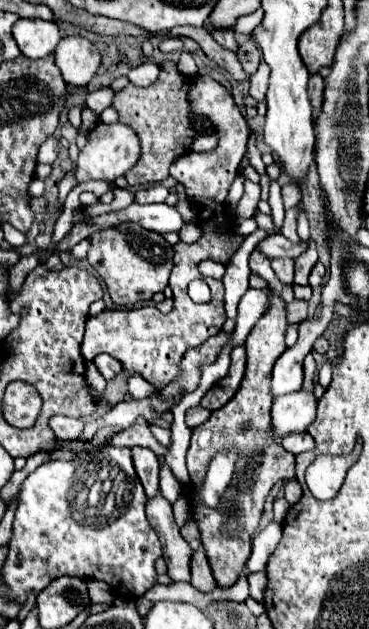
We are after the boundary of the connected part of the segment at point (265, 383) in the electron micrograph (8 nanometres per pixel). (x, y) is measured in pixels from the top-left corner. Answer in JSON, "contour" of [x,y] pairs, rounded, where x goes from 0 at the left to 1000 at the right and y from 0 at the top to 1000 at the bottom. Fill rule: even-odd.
{"contour":[[[734,467],[734,490],[729,496],[686,518],[680,531],[669,534],[664,553],[669,553],[669,591],[653,607],[653,617],[642,626],[615,639],[604,649],[572,657],[569,665],[545,677],[520,684],[518,709],[507,715],[507,744],[523,763],[528,779],[550,773],[550,760],[561,750],[561,741],[572,728],[621,712],[648,715],[648,734],[631,747],[631,763],[621,776],[610,779],[599,801],[588,808],[550,804],[539,795],[528,795],[528,814],[523,824],[545,846],[545,862],[561,878],[561,890],[577,909],[577,919],[593,935],[626,935],[664,893],[680,884],[680,849],[702,836],[702,824],[713,814],[718,789],[729,785],[734,773],[756,763],[789,763],[799,760],[799,725],[778,719],[767,709],[734,703],[740,677],[734,677],[734,588],[745,572],[772,560],[772,483]]]}

